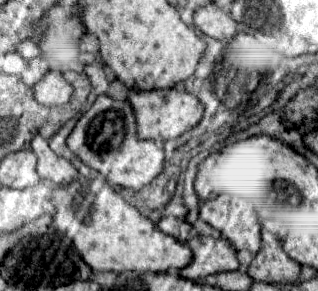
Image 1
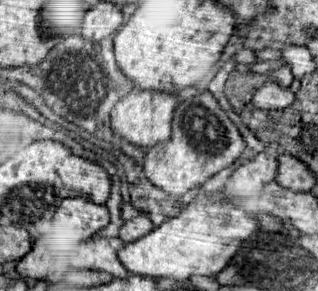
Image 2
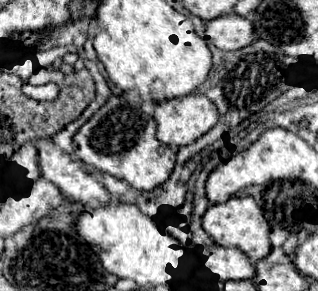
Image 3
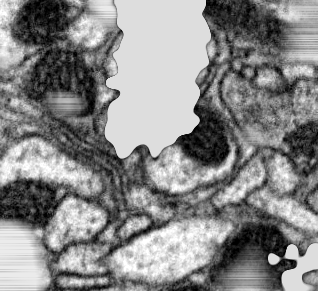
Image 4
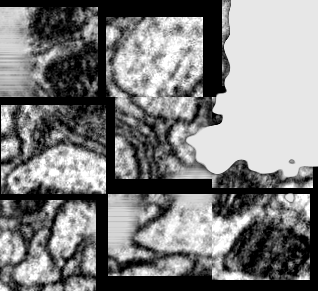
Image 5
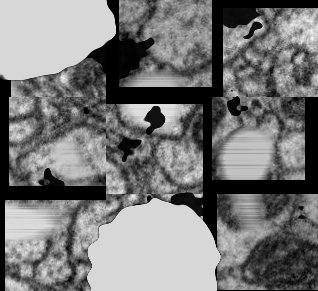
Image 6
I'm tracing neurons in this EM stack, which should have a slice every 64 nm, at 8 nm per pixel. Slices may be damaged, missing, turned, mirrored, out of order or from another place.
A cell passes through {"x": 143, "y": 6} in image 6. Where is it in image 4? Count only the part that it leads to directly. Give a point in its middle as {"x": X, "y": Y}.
{"x": 89, "y": 32}

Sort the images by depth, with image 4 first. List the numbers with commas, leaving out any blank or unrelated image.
4, 3, 2, 1, 5, 6

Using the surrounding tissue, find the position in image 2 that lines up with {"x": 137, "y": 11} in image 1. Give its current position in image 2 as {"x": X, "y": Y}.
{"x": 183, "y": 9}

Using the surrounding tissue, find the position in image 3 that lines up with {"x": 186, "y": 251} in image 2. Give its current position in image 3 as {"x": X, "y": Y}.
{"x": 133, "y": 254}

